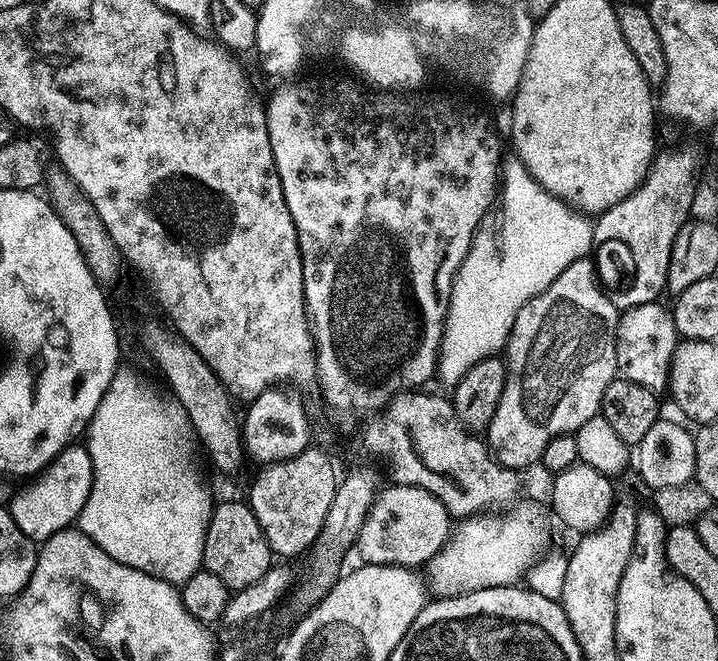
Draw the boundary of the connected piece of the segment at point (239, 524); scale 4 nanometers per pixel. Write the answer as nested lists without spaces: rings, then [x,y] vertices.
[[[228,500],[225,504],[217,503],[208,520],[208,529],[204,535],[203,567],[210,574],[218,574],[224,585],[230,590],[239,590],[258,582],[262,574],[274,563],[272,547],[258,526],[258,518],[251,507],[240,500]]]

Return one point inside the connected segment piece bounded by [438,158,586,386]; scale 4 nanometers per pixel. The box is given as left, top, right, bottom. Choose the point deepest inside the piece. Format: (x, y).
(520, 246)

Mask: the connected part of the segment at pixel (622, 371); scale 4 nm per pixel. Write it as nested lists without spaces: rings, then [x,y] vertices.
[[[663,303],[643,304],[620,312],[620,325],[616,327],[616,371],[630,382],[638,382],[638,386],[646,386],[646,390],[657,394],[669,387],[672,359],[676,354],[678,333],[671,311],[663,308]]]

